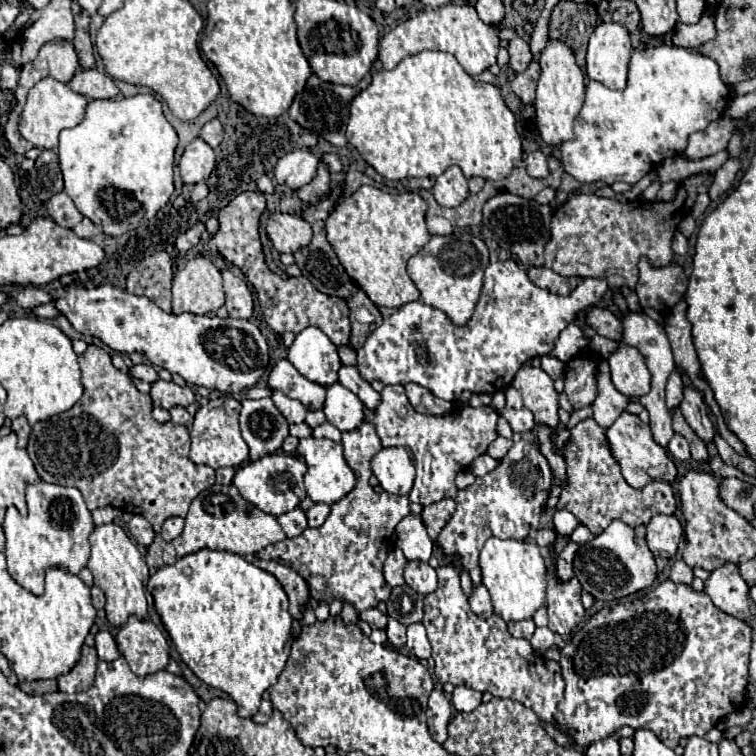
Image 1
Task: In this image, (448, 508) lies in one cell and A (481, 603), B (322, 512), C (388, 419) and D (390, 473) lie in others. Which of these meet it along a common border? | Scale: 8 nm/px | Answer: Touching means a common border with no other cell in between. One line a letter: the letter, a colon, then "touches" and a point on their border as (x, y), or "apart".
A: apart
B: apart
C: touches (438, 500)
D: apart

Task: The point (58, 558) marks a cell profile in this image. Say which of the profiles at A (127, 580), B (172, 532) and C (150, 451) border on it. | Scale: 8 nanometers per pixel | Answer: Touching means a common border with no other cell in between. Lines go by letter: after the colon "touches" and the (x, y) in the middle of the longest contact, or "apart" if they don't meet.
A: touches (89, 546)
B: apart
C: touches (70, 486)

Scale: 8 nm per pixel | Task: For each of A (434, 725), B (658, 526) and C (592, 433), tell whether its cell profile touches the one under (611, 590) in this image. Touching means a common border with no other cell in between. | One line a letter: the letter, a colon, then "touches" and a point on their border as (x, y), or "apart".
A: apart
B: touches (650, 550)
C: touches (610, 523)

